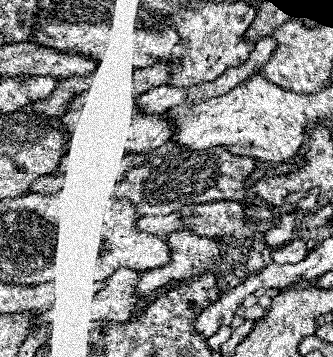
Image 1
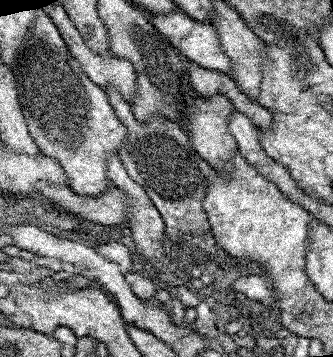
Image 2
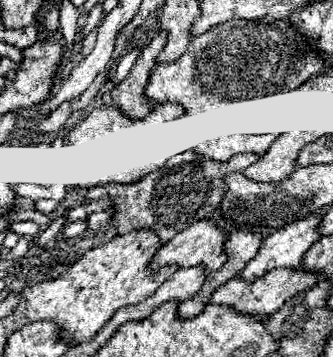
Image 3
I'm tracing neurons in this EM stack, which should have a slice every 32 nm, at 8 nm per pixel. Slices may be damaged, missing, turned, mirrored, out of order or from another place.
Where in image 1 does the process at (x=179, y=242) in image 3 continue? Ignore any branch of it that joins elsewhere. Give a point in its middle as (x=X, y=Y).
(x=140, y=133)

